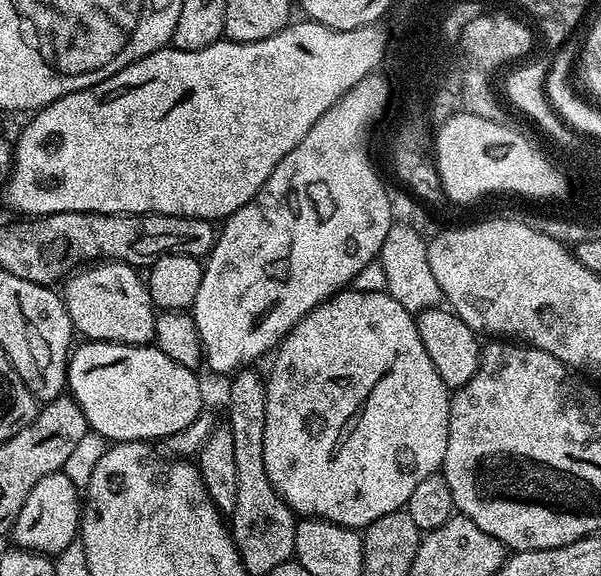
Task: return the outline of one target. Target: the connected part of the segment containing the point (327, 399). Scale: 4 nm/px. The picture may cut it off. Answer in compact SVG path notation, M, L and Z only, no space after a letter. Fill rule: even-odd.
M385 290L350 291L340 291L320 306L313 308L283 338L276 349L270 376L268 372L265 377L264 466L267 467L268 478L272 478L272 486L280 494L280 498L284 498L286 505L299 517L327 520L345 528L364 530L369 524L376 522L376 518L384 518L384 514L403 511L408 498L412 498L412 490L416 490L416 486L424 482L424 478L441 469L444 454L448 450L448 422L452 392L446 387L440 374L436 374L436 366L432 366L432 358L428 358L428 350L424 350L424 342L420 342L418 321L409 310L400 306L400 302L396 302L396 298L392 298Z

